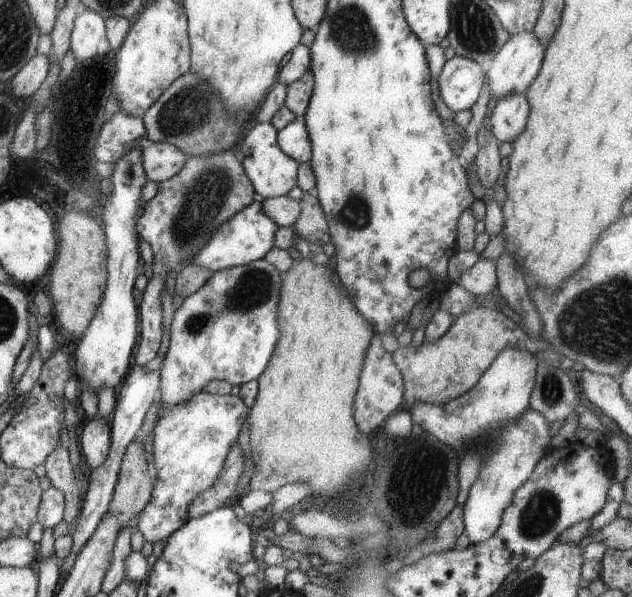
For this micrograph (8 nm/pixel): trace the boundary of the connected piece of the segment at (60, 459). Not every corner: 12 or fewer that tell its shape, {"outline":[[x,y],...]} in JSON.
{"outline":[[58,444],[42,463],[50,486],[63,493],[69,533],[78,521],[80,485],[68,450]]}

